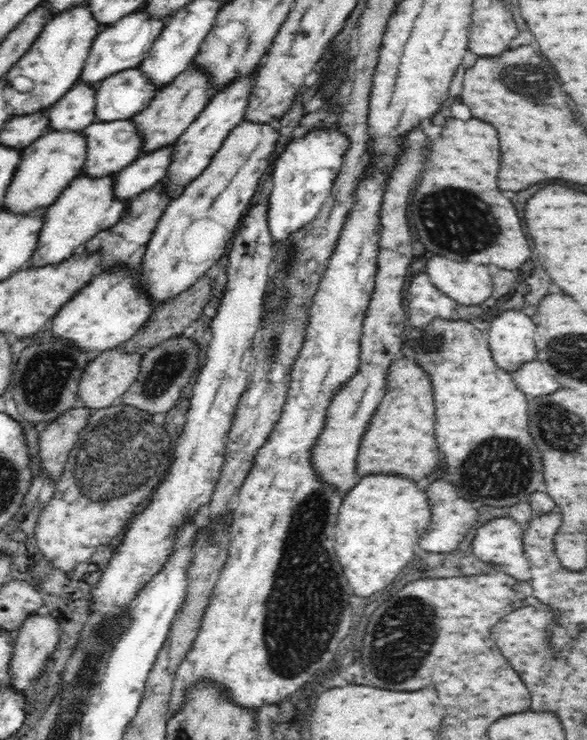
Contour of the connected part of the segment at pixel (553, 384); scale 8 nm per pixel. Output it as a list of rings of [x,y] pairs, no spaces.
[[[532,360],[520,368],[520,372],[514,372],[512,378],[516,380],[516,386],[530,396],[544,396],[552,394],[560,388],[560,384],[546,372],[544,364],[538,360]]]

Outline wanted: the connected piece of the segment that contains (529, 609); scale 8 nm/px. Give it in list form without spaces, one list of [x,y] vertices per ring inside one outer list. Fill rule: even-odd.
[[[524,606],[520,610],[514,610],[512,614],[508,614],[504,620],[500,620],[500,624],[496,624],[496,628],[492,628],[496,640],[498,640],[498,646],[502,650],[502,654],[508,658],[508,662],[512,664],[512,668],[522,676],[522,680],[526,682],[526,686],[530,688],[532,684],[538,682],[538,678],[542,676],[542,672],[524,672],[524,666],[522,666],[522,658],[528,656],[528,654],[536,654],[536,652],[542,652],[544,650],[544,644],[550,636],[548,632],[548,626],[552,624],[552,614],[550,612],[544,612],[544,610],[538,610],[534,606]]]

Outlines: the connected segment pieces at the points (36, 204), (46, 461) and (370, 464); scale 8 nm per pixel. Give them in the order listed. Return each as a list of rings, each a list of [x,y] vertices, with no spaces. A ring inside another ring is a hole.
[[[50,129],[48,133],[33,142],[34,144],[22,150],[22,162],[8,188],[2,209],[20,213],[29,213],[32,209],[45,209],[58,198],[72,179],[81,174],[85,167],[87,139],[86,135],[78,129]]]
[[[78,406],[62,412],[39,432],[39,465],[43,474],[58,479],[68,455],[75,447],[83,428],[87,426],[91,408]]]
[[[408,358],[392,362],[388,396],[376,410],[376,416],[372,416],[372,428],[368,428],[368,436],[364,436],[360,456],[356,458],[360,476],[376,472],[404,472],[404,476],[416,476],[416,480],[428,476],[440,460],[434,440],[434,420],[434,394],[428,374]]]

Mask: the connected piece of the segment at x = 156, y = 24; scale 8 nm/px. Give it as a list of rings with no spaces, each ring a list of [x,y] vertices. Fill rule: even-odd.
[[[143,7],[124,18],[120,18],[118,22],[104,27],[102,31],[96,35],[91,46],[91,52],[87,56],[87,62],[84,64],[83,71],[80,73],[79,82],[97,85],[104,78],[108,78],[111,74],[116,74],[122,70],[130,68],[138,68],[142,60],[146,58],[150,48],[162,29],[165,27],[166,21],[162,18],[153,18],[147,13]]]

